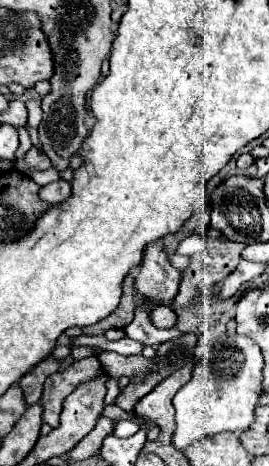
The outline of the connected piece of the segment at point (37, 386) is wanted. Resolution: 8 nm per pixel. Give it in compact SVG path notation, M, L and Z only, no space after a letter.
M49 356L49 358L43 360L41 364L37 364L25 378L19 380L19 386L23 388L27 406L39 402L41 392L43 392L43 382L47 380L47 376L51 376L51 374L57 372L57 370L59 370L59 360L55 360L53 356Z

